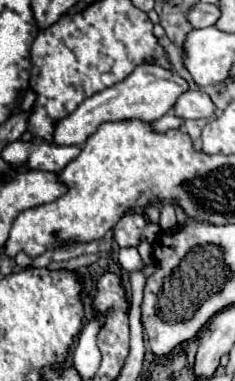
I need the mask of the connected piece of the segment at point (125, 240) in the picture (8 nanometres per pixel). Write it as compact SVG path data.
M127 213L117 225L115 225L115 241L119 247L137 247L143 239L149 243L155 243L157 235L161 233L159 225L149 225L141 215Z

